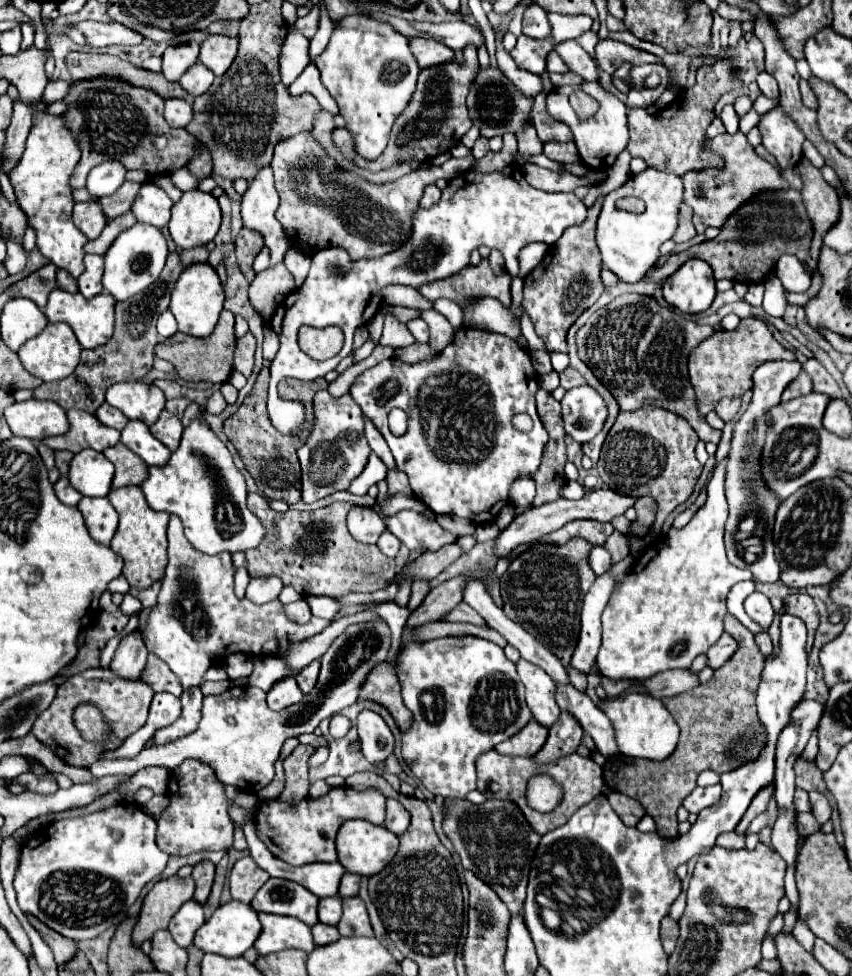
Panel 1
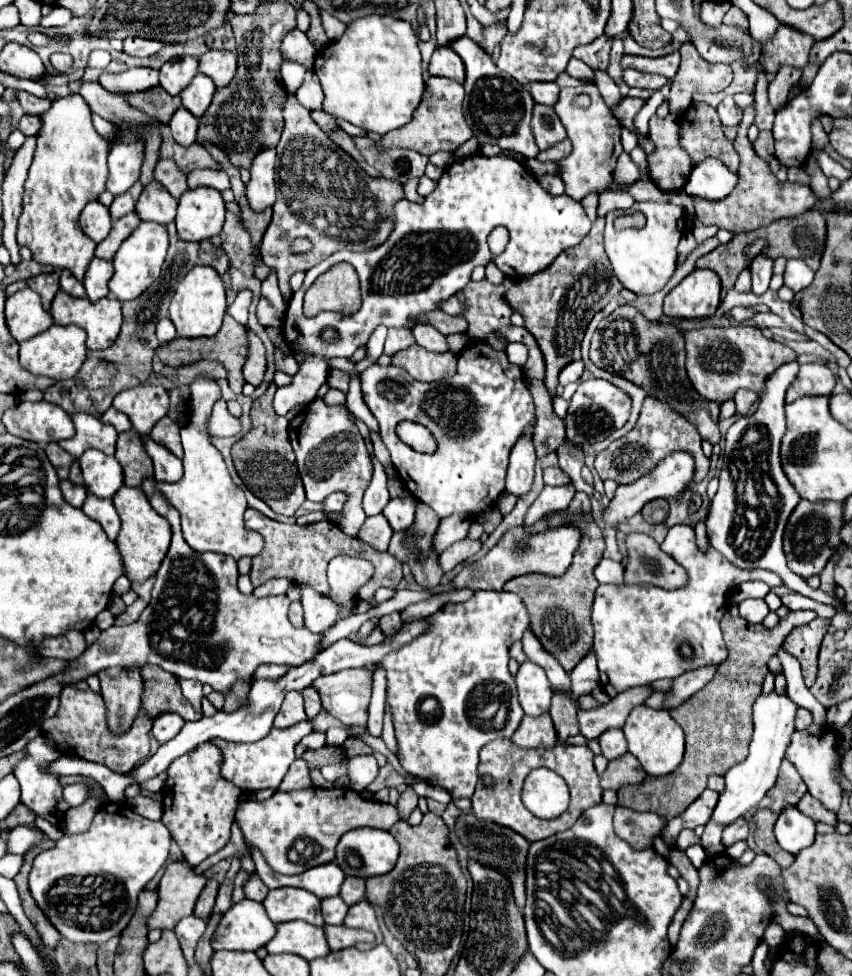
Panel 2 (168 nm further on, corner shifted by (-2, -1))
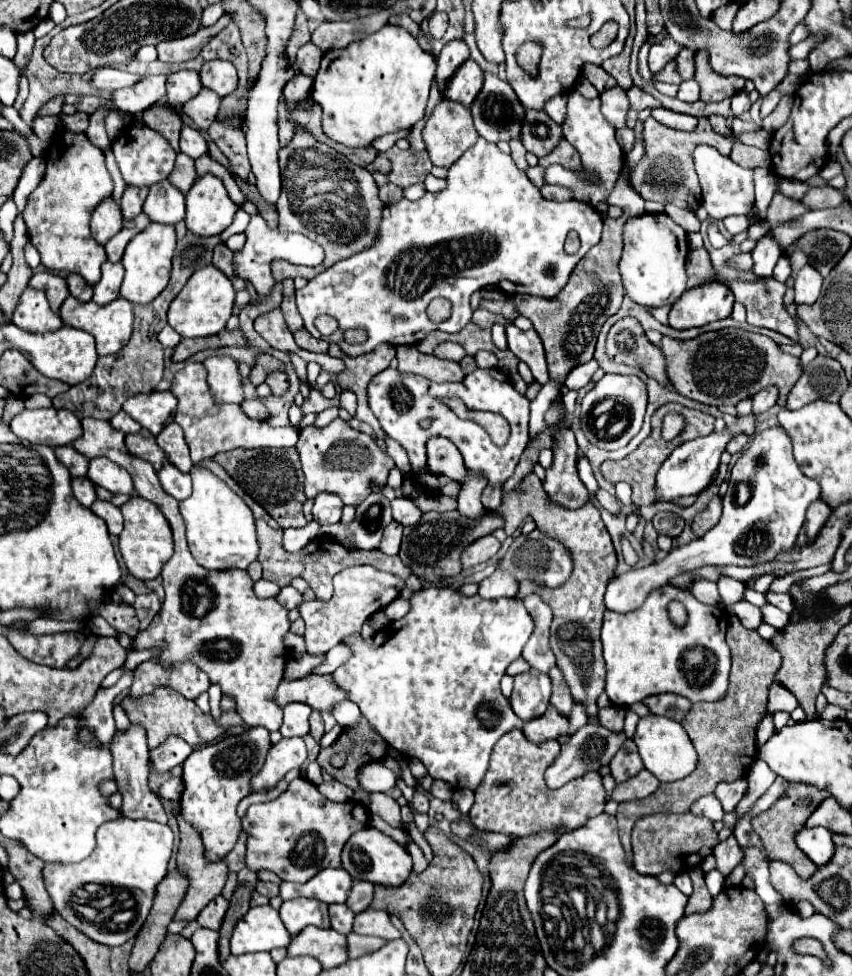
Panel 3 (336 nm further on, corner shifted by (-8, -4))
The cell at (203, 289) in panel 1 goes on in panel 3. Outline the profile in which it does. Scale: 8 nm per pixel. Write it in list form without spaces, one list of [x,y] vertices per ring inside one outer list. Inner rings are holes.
[[[205,266],[205,268],[199,268],[187,280],[187,284],[179,292],[179,296],[171,302],[167,320],[183,338],[213,336],[225,328],[225,324],[231,316],[231,310],[233,310],[233,302],[235,302],[235,288],[233,288],[231,280],[215,266]]]

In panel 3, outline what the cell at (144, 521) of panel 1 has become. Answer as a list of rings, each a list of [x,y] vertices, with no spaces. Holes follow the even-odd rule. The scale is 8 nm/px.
[[[139,496],[127,500],[121,506],[121,512],[125,518],[125,528],[119,536],[119,548],[127,570],[139,580],[157,578],[163,570],[163,564],[173,556],[173,534],[167,524],[167,518],[159,512],[159,508],[153,502],[143,500]]]

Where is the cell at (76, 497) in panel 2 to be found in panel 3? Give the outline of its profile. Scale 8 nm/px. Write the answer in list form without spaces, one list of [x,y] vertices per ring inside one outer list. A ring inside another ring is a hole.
[[[73,478],[71,480],[71,488],[73,488],[73,496],[83,504],[83,506],[91,506],[95,502],[95,488],[93,482],[89,478]]]

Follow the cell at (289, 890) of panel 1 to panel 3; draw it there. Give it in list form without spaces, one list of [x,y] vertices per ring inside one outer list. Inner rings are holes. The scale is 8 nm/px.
[[[295,898],[283,902],[279,908],[279,916],[291,936],[301,932],[309,924],[317,928],[329,928],[327,904],[311,898]]]

